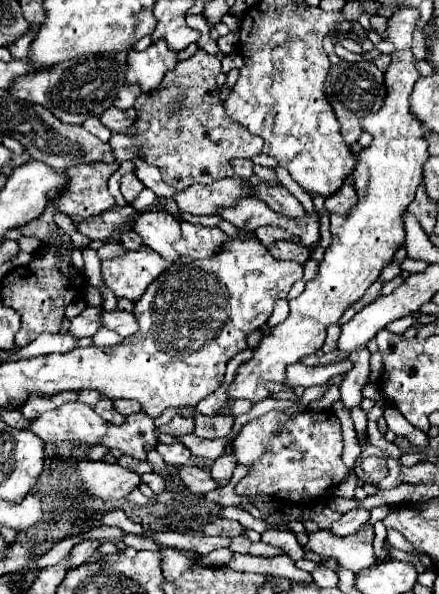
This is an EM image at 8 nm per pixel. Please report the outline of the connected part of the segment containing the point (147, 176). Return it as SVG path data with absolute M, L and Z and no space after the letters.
M139 156L133 160L135 162L135 176L149 188L155 192L155 196L159 198L167 198L167 200L173 200L177 190L167 186L163 180L161 180L161 174L159 170L153 166L153 164L147 164L145 160L141 160Z

